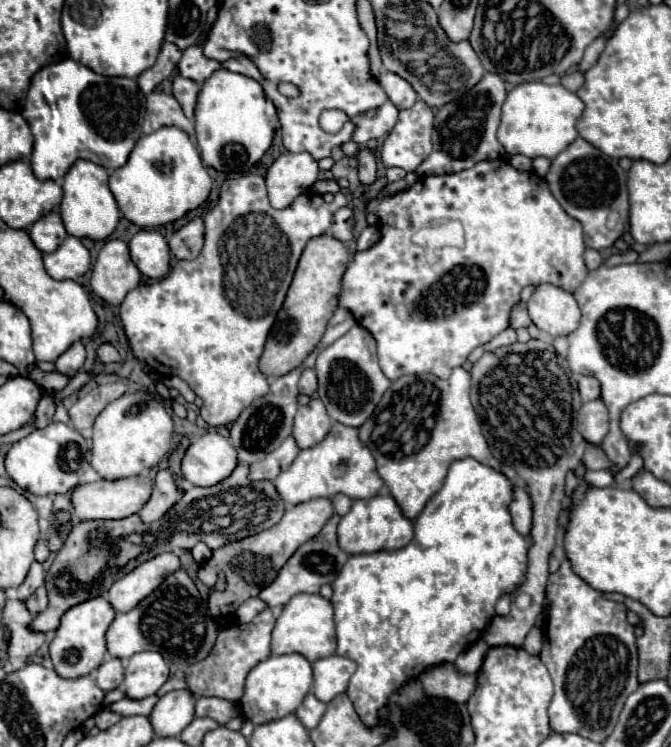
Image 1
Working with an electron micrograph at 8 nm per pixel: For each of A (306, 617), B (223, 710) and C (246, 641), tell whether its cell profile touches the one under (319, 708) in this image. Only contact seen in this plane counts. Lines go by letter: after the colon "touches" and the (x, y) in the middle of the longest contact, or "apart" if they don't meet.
A: apart
B: apart
C: apart

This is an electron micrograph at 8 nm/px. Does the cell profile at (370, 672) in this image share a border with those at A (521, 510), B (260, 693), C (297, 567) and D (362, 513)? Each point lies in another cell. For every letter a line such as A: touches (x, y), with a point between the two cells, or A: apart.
A: touches (512, 517)
B: apart
C: touches (341, 569)
D: touches (387, 548)

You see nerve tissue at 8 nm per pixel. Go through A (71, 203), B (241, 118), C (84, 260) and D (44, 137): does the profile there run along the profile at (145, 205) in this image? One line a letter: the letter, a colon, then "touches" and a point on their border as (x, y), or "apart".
A: touches (113, 195)
B: touches (199, 154)
C: apart
D: touches (129, 154)

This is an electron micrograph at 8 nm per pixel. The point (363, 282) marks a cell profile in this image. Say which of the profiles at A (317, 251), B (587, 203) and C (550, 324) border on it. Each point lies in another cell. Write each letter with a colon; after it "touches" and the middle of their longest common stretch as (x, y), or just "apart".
A: touches (342, 279)
B: touches (566, 211)
C: touches (556, 284)

